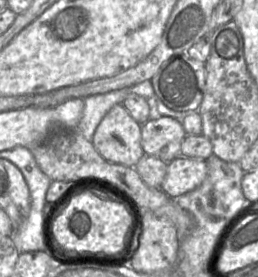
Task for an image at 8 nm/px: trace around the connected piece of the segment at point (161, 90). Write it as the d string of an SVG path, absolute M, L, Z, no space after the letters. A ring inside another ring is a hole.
M185 54L167 60L151 82L155 95L170 109L196 112L202 102L206 81L205 63Z

